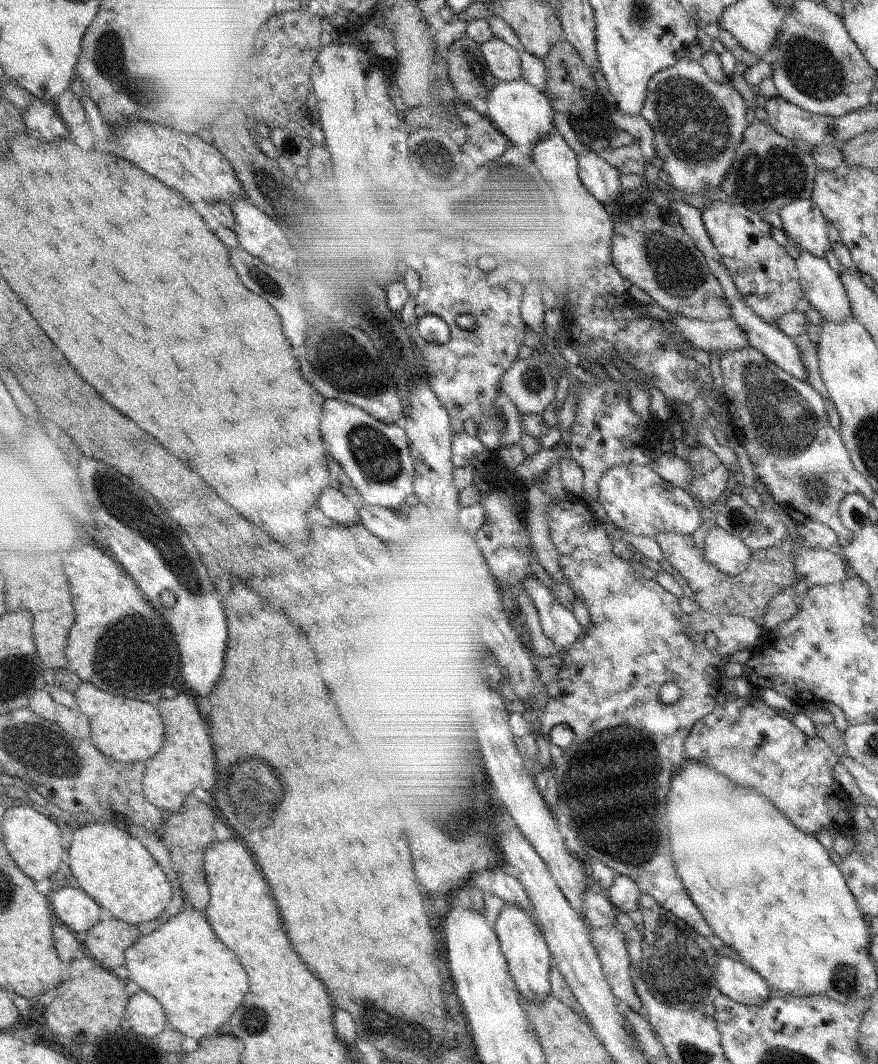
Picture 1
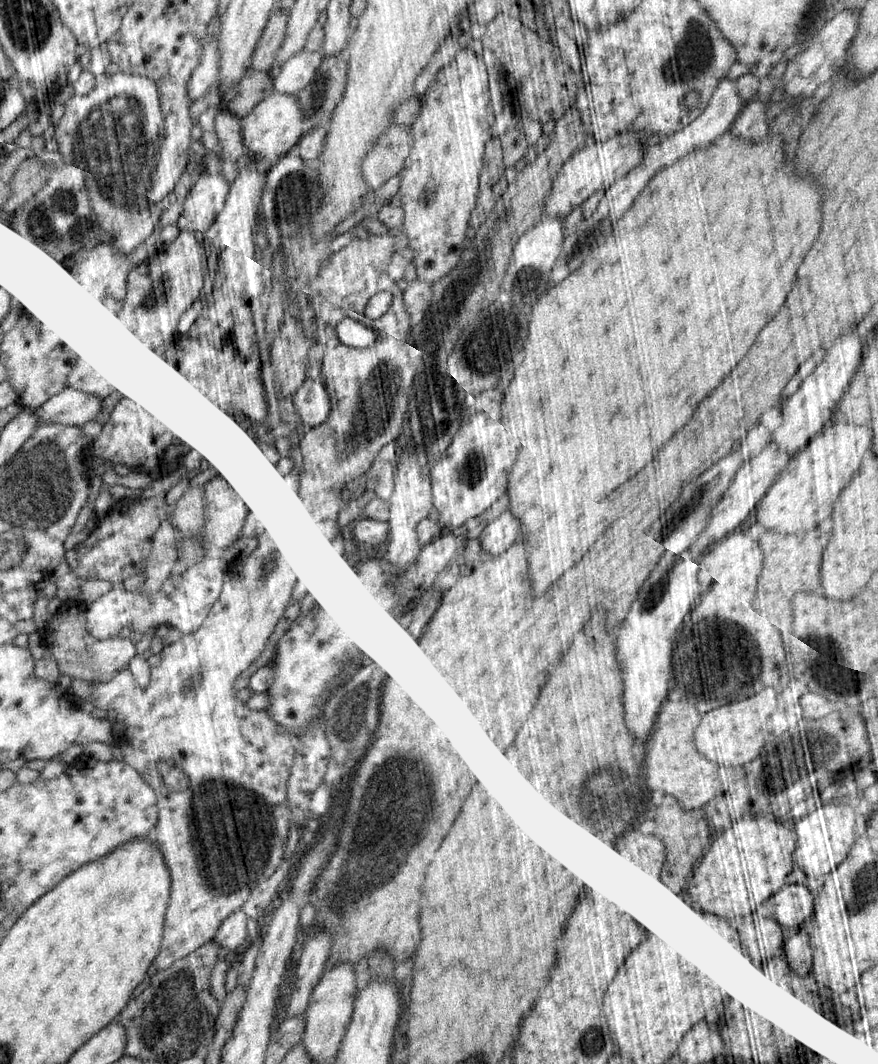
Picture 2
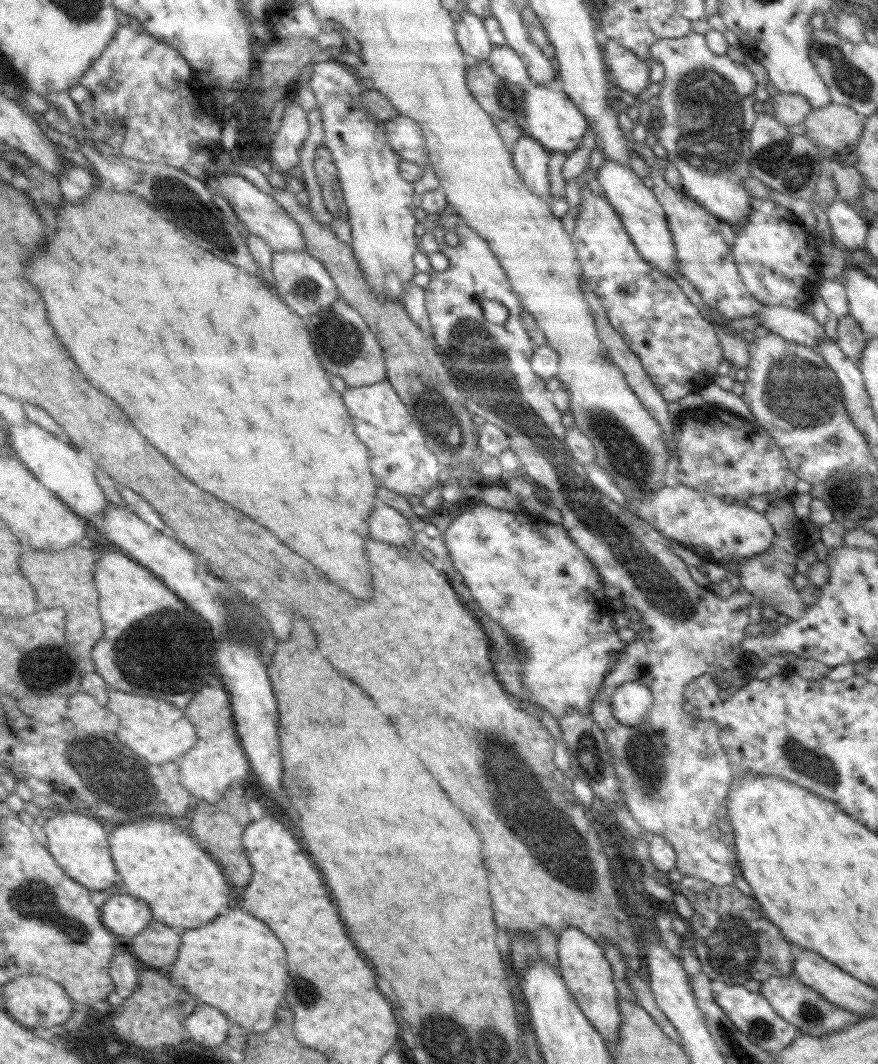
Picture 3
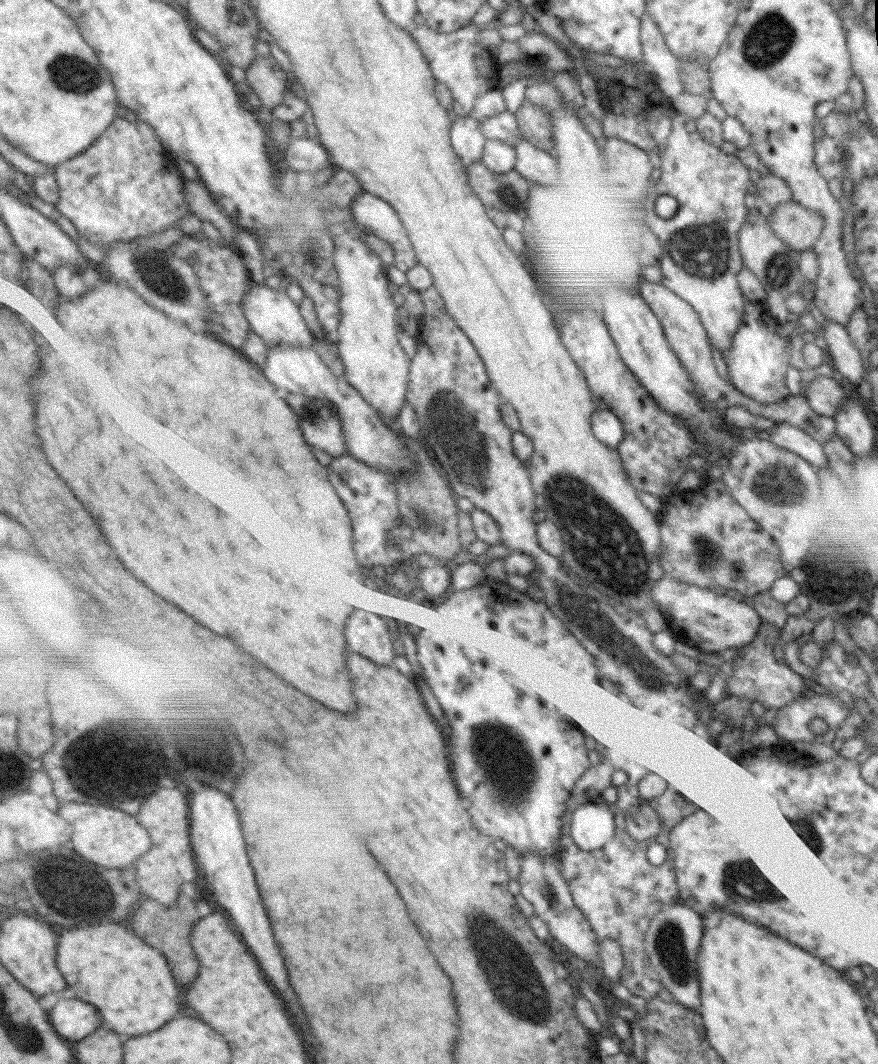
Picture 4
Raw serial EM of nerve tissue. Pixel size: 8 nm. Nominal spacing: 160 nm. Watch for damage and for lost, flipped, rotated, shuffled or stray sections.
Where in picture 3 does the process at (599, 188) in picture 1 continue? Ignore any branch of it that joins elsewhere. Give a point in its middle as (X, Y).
(639, 213)

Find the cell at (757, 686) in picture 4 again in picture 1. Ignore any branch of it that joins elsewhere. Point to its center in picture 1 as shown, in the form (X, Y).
(769, 571)

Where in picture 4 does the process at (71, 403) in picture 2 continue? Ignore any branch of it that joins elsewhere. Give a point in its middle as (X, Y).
(788, 438)

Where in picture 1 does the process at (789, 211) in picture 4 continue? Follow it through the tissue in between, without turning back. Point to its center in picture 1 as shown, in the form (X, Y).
(877, 151)

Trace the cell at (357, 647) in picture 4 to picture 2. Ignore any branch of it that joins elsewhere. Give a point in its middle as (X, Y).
(500, 535)

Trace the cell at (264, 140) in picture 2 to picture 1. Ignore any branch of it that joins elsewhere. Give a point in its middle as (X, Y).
(523, 115)

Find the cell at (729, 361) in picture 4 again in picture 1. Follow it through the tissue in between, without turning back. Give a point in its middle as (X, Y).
(766, 277)

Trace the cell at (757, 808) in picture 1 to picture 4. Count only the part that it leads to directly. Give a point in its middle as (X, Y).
(790, 1027)

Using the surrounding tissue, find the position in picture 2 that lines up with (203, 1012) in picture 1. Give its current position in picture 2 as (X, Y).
(645, 1040)

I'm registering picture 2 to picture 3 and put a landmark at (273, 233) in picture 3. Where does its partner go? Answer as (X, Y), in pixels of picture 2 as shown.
(550, 228)

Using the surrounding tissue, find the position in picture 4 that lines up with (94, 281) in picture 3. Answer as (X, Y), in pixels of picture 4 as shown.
(66, 371)

